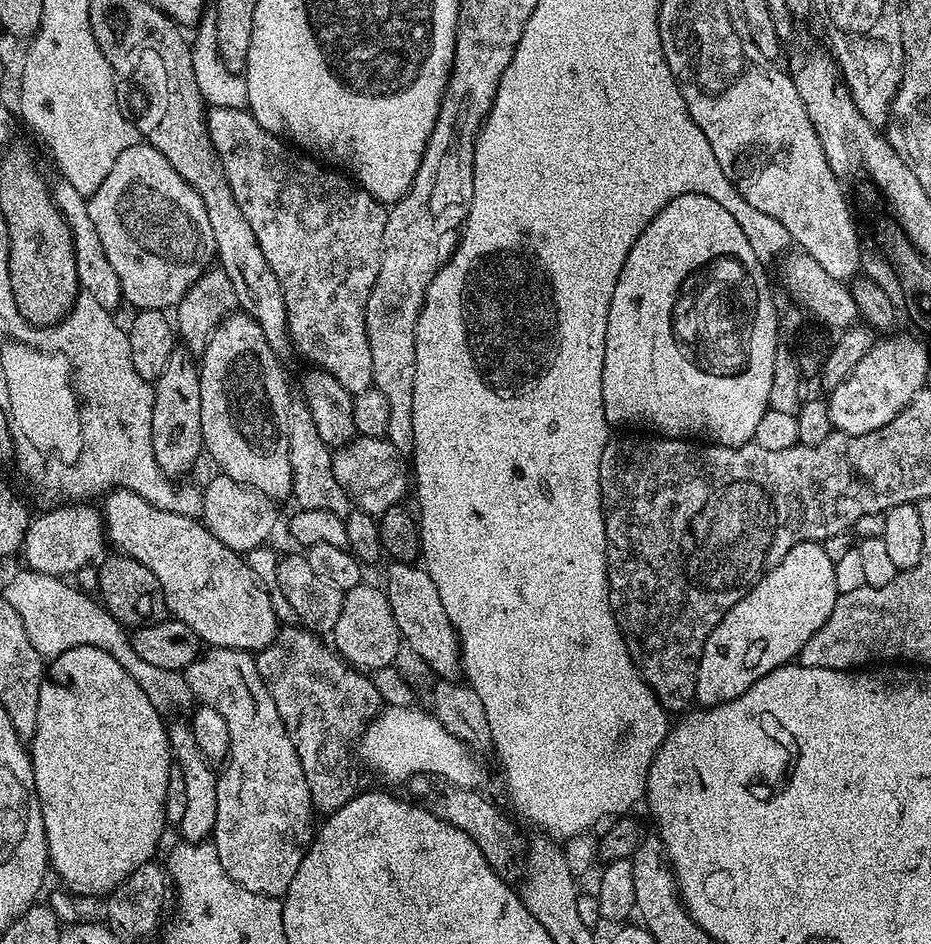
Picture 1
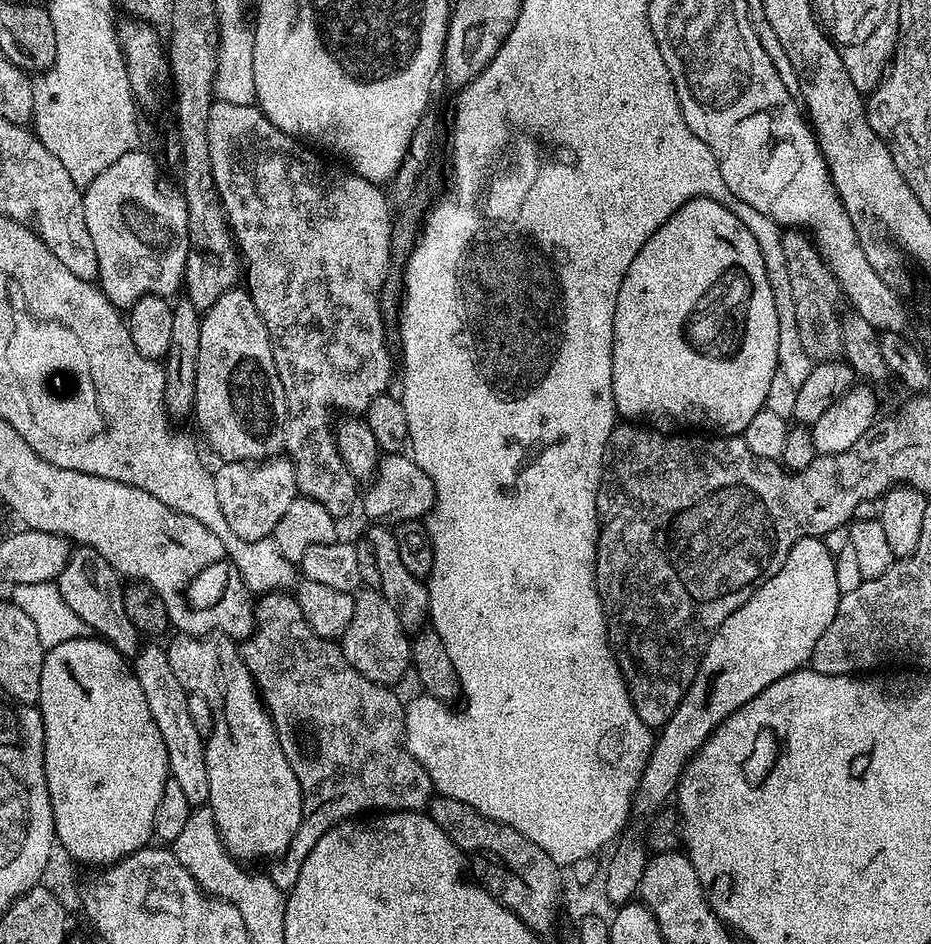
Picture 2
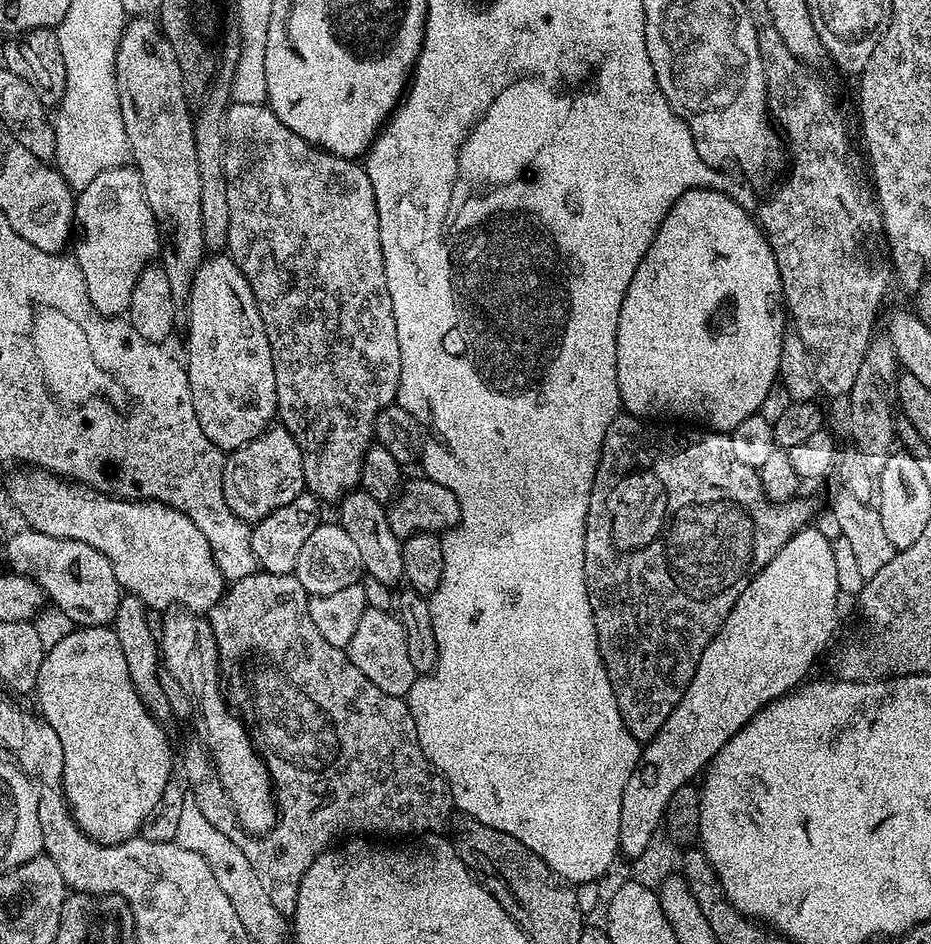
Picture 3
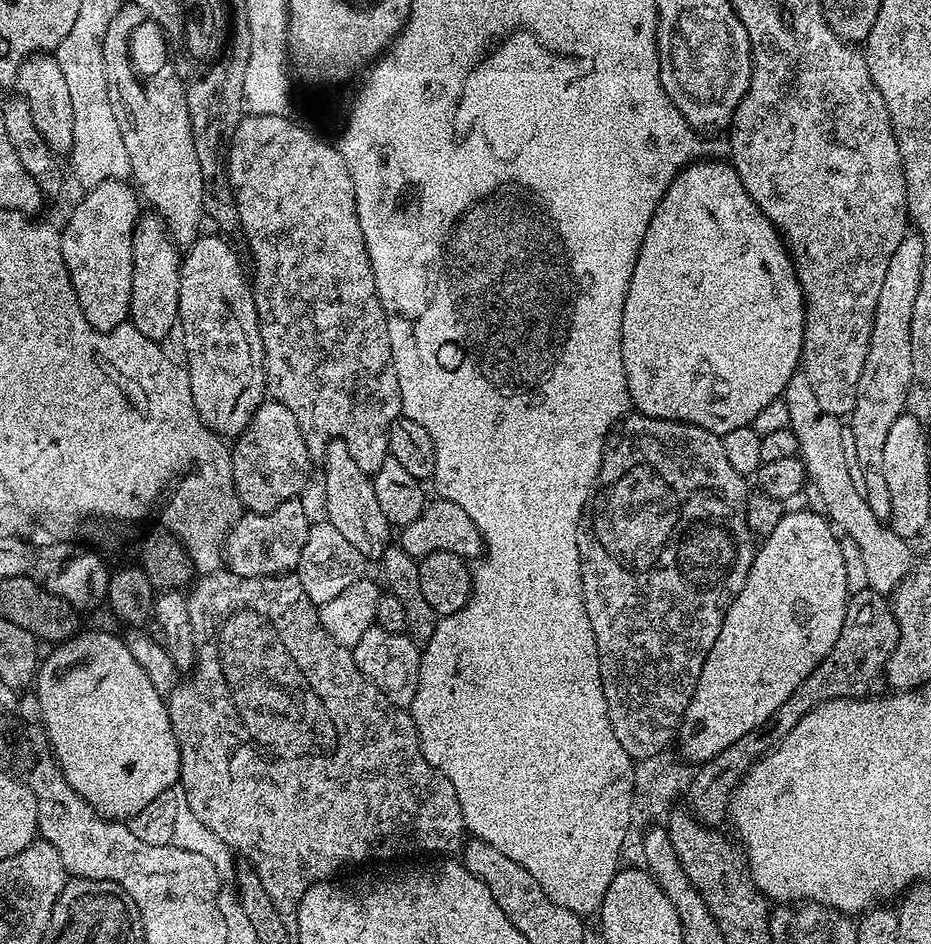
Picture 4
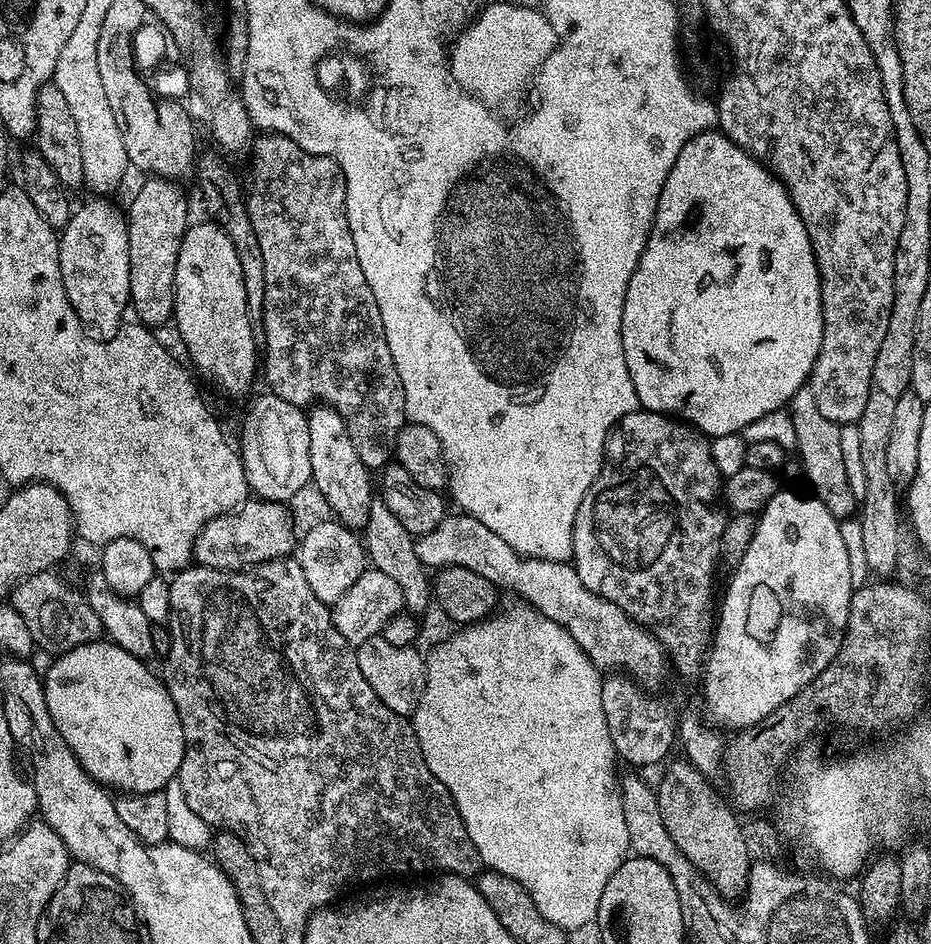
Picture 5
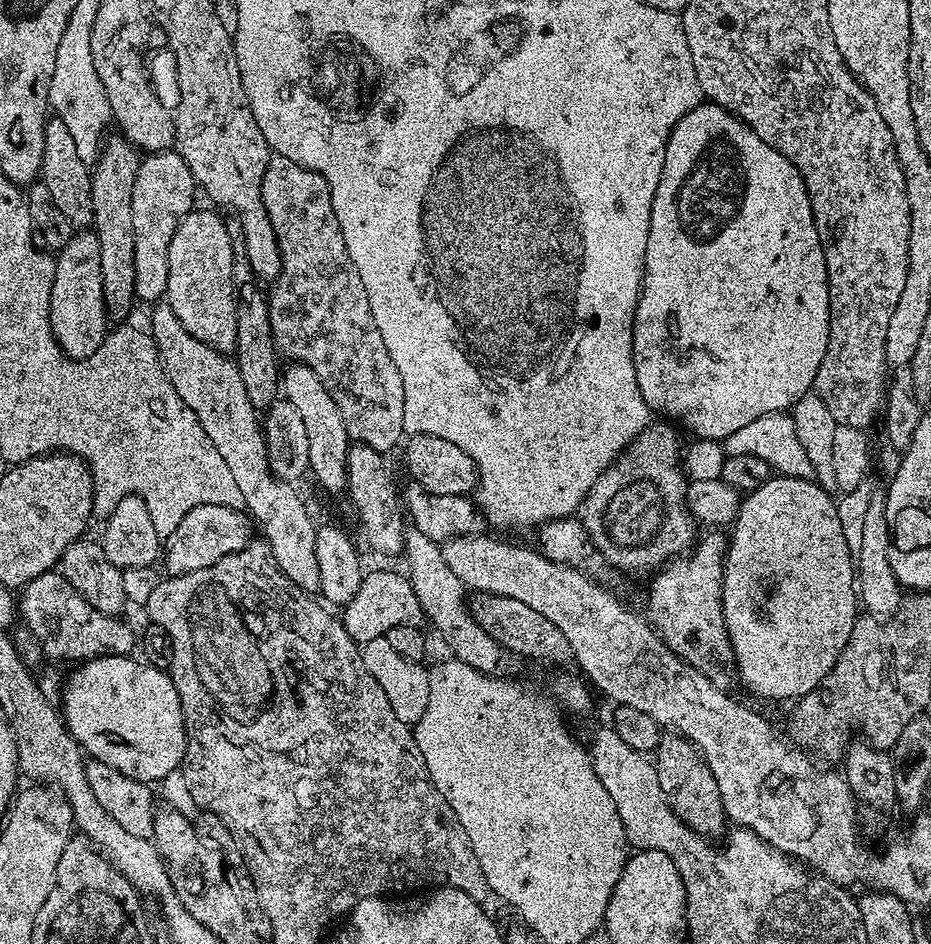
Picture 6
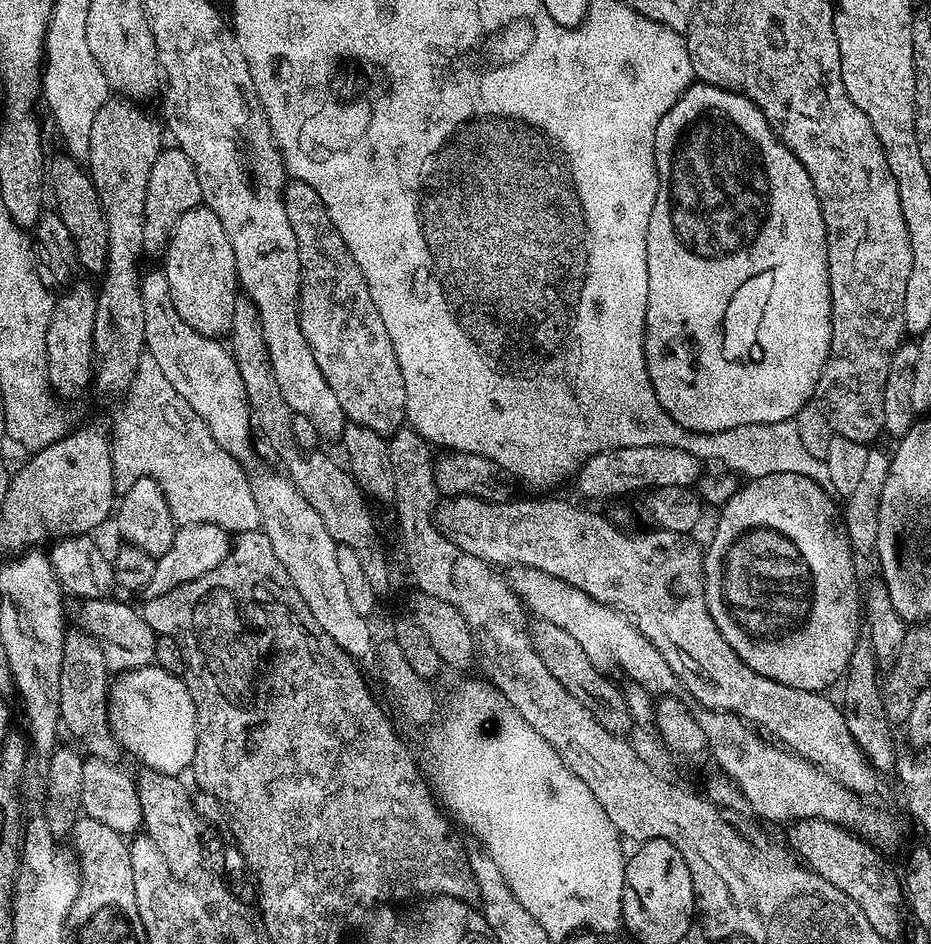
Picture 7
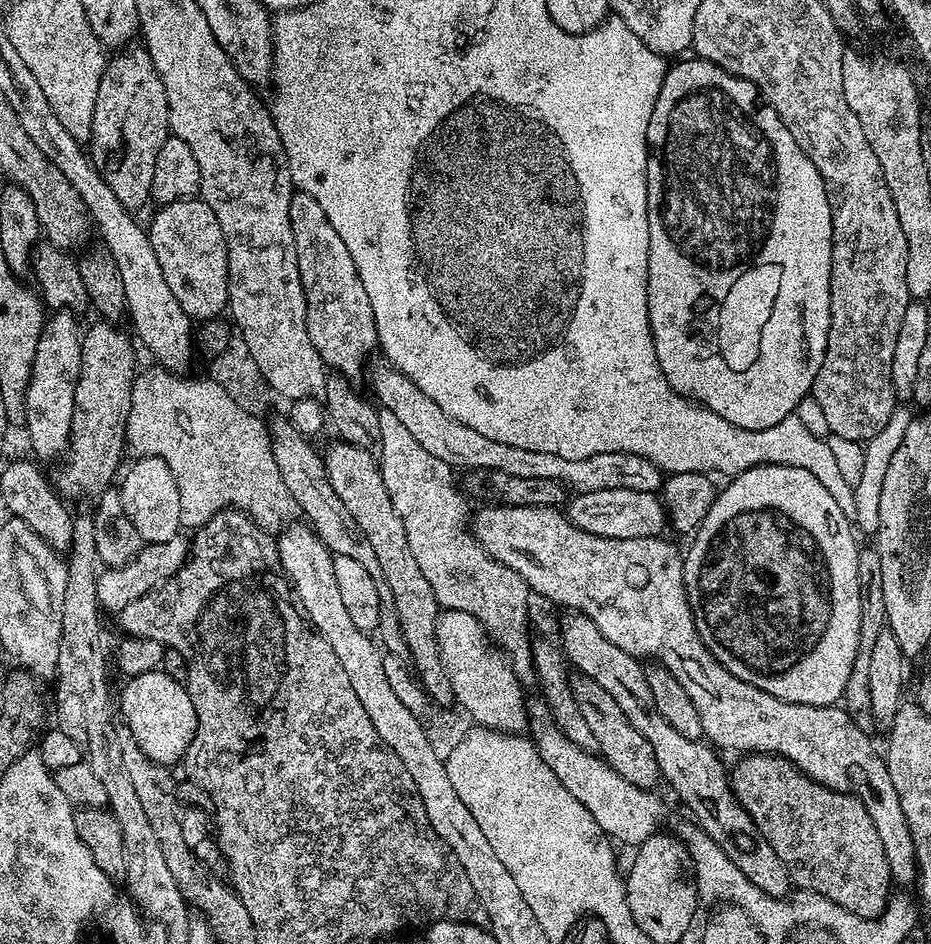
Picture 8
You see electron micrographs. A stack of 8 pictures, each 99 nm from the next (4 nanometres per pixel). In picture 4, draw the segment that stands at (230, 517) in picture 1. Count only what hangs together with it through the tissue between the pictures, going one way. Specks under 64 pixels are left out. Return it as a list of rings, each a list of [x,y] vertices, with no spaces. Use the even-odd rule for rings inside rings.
[[[265,399],[246,430],[235,437],[230,448],[234,470],[234,490],[248,512],[269,512],[282,502],[297,499],[308,480],[308,447],[302,438],[298,418],[286,404]]]

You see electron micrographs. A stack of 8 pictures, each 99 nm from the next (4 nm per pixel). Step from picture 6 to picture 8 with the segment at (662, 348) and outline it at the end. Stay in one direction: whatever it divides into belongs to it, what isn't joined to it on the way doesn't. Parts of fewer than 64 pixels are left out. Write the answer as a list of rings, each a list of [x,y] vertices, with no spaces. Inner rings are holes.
[[[691,58],[681,59],[681,64],[673,63],[662,82],[662,90],[658,92],[658,102],[654,102],[654,114],[648,115],[648,237],[650,238],[650,250],[648,251],[648,317],[650,318],[650,330],[654,338],[654,350],[658,354],[658,366],[662,366],[662,374],[666,382],[672,387],[678,396],[686,396],[689,400],[697,403],[702,408],[710,409],[718,418],[726,418],[739,428],[746,430],[766,430],[766,426],[774,426],[782,422],[782,418],[793,415],[799,404],[811,393],[814,386],[814,378],[818,378],[818,370],[822,370],[822,358],[826,354],[828,335],[830,334],[830,266],[832,265],[832,207],[826,194],[826,186],[822,174],[810,162],[810,158],[794,142],[794,134],[786,130],[782,118],[772,109],[772,105],[761,96],[750,81],[733,72],[727,72],[711,64],[709,60]]]

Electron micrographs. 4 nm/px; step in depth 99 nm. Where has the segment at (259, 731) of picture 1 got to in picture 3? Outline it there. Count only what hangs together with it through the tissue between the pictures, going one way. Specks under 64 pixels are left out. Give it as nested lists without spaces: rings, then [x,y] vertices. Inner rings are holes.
[[[172,610],[165,616],[168,617],[163,617],[162,634],[158,637],[163,667],[166,669],[166,672],[169,672],[176,679],[176,684],[182,691],[193,692],[194,695],[200,696],[196,700],[196,712],[200,715],[200,721],[196,724],[196,732],[200,735],[201,741],[199,740],[199,743],[212,758],[216,776],[222,782],[224,791],[228,794],[228,803],[231,811],[236,813],[236,821],[243,826],[245,832],[253,834],[269,832],[276,825],[278,813],[272,780],[268,776],[268,764],[266,760],[263,760],[256,753],[256,748],[252,745],[252,740],[248,737],[248,732],[244,729],[243,722],[239,720],[241,717],[230,707],[225,693],[224,696],[220,693],[220,684],[222,688],[220,655],[218,654],[216,639],[212,633],[212,627],[208,625],[207,619],[203,615],[187,610]]]

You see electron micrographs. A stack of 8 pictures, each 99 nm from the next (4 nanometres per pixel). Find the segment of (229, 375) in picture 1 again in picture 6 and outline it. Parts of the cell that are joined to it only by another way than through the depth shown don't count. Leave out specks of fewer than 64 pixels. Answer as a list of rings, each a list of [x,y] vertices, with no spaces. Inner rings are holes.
[[[197,207],[186,214],[170,242],[170,278],[166,303],[198,342],[225,354],[236,351],[238,285],[232,274],[232,243],[221,213]]]

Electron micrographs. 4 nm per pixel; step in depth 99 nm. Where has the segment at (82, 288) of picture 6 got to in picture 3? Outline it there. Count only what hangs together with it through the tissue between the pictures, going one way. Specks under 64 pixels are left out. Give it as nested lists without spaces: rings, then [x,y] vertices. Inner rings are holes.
[[[125,166],[106,170],[90,182],[78,194],[76,202],[76,224],[80,245],[74,251],[74,259],[82,270],[82,278],[86,278],[86,294],[90,294],[90,302],[94,310],[103,316],[120,318],[127,313],[130,306],[130,294],[134,294],[134,286],[144,269],[153,263],[152,260],[161,255],[162,233],[160,223],[154,218],[154,210],[146,202],[146,194],[142,186],[142,178],[136,173],[135,167]]]

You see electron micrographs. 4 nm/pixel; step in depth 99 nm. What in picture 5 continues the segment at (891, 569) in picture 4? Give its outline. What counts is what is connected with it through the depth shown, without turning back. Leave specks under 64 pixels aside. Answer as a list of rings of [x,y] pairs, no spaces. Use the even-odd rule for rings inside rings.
[[[811,387],[799,388],[790,405],[792,420],[785,414],[763,416],[759,424],[750,429],[752,440],[774,440],[787,442],[792,432],[796,435],[796,448],[800,451],[800,464],[804,467],[804,476],[808,479],[811,491],[838,518],[848,518],[857,511],[858,492],[852,489],[852,480],[848,477],[848,464],[844,461],[844,440],[840,437],[841,425],[830,422],[830,418],[822,418],[818,410],[818,402],[814,402]]]

